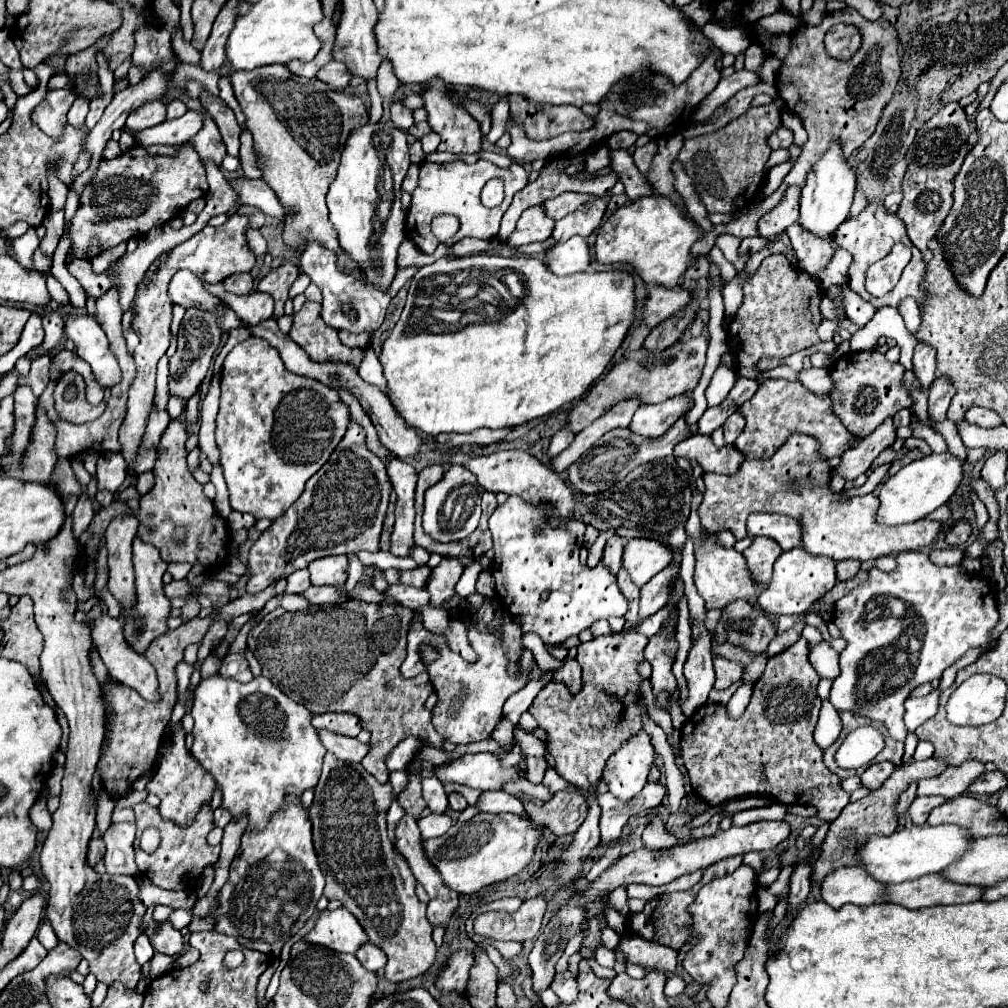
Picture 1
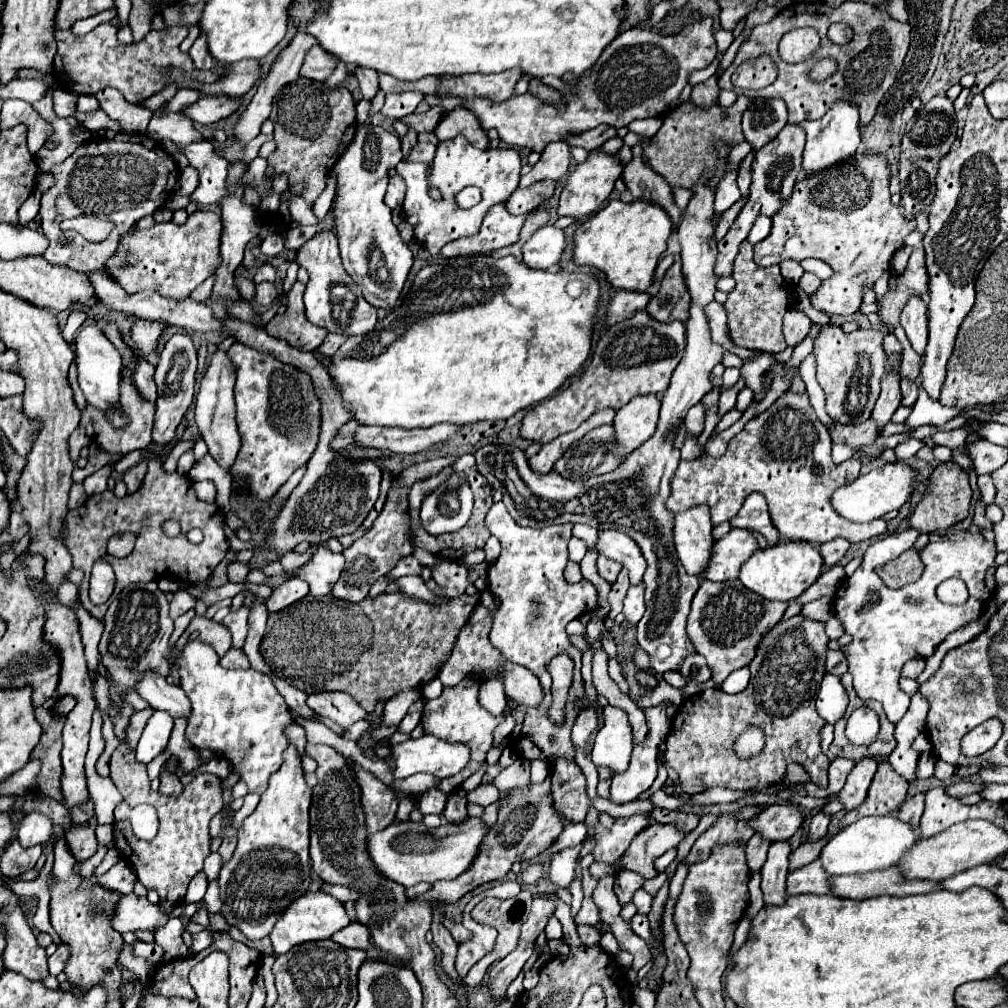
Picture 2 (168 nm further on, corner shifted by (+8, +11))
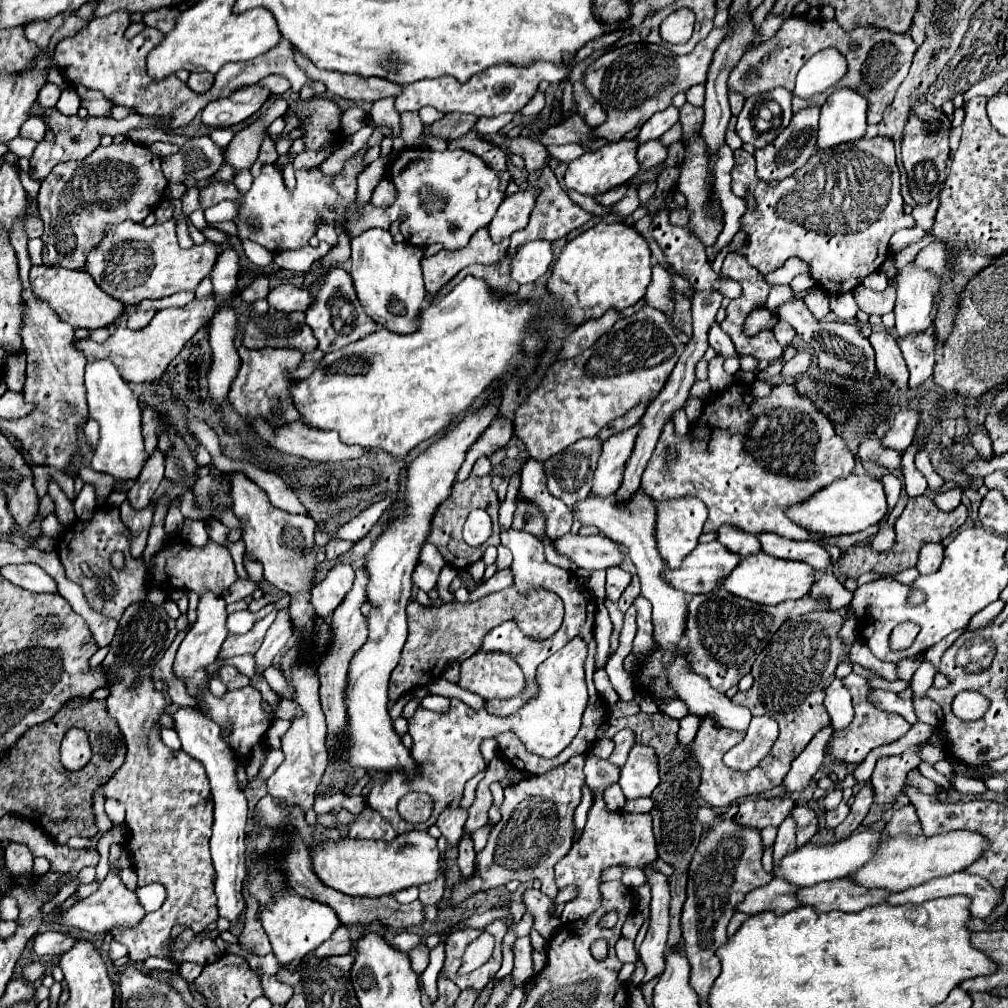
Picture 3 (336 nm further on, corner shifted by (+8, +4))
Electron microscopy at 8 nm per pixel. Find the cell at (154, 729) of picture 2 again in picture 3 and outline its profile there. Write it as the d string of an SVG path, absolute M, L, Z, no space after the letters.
M161 729L159 731L159 739L173 751L179 751L181 749L181 743L179 743L179 737L177 733L173 733L173 729Z

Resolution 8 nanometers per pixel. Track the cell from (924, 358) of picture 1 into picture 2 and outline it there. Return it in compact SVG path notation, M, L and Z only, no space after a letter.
M909 298L901 312L901 326L905 328L915 352L923 354L927 346L927 302L923 298Z

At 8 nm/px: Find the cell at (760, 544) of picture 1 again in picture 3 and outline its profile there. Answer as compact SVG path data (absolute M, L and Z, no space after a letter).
M719 541L699 543L697 549L685 557L685 565L681 565L681 569L667 567L663 577L687 595L709 593L721 585L721 579L729 577L741 559L743 555L729 551Z

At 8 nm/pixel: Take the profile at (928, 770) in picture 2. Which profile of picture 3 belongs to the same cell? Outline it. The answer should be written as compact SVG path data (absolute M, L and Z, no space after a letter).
M955 774L951 778L953 786L961 793L978 795L986 792L987 788L982 780Z

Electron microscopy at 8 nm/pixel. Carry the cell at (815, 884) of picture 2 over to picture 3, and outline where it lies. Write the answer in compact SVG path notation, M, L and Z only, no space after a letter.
M773 877L767 885L747 893L745 901L737 905L737 911L751 913L751 915L769 911L769 909L775 913L787 913L791 909L801 907L801 901L797 899L797 889L799 889L797 885L781 877Z

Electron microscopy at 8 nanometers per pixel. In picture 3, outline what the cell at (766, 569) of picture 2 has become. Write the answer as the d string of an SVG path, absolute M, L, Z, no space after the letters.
M757 553L745 557L737 569L721 583L723 589L727 589L733 595L739 595L743 599L763 603L763 605L777 605L787 599L801 599L809 593L811 585L815 581L815 569L801 561L789 561L789 559L777 559L767 553Z

